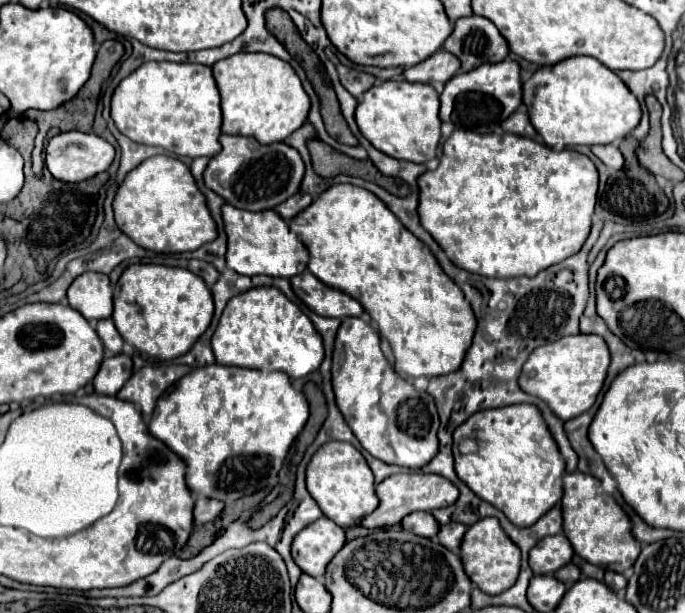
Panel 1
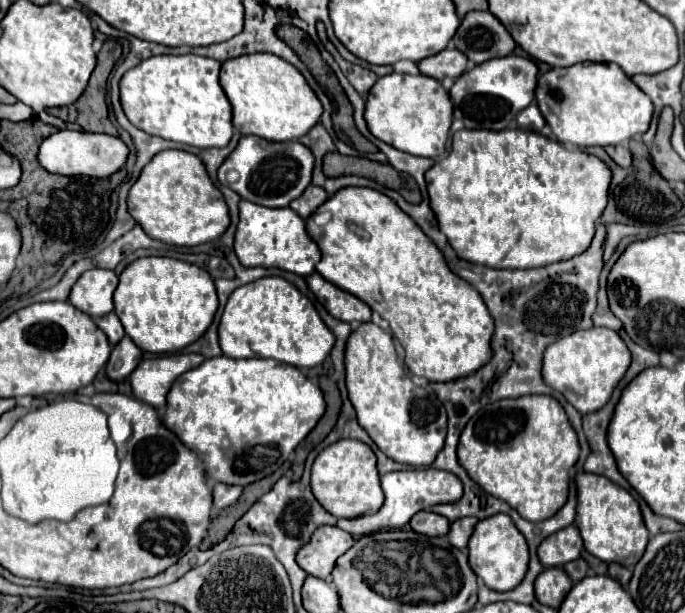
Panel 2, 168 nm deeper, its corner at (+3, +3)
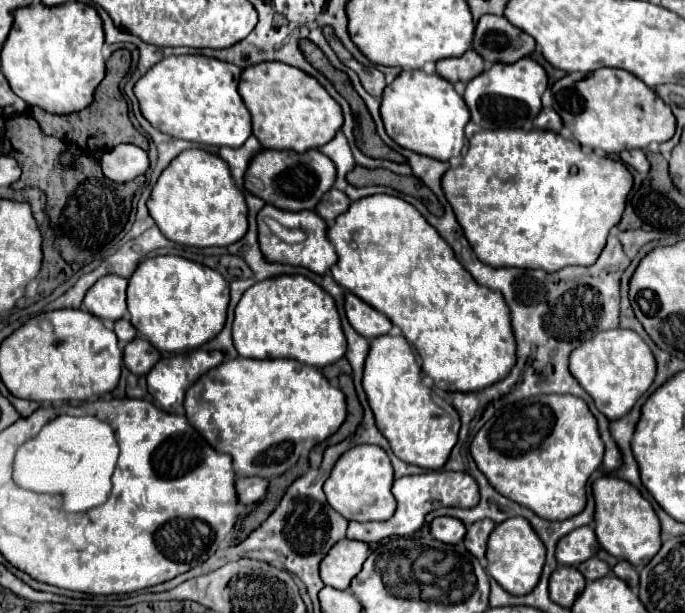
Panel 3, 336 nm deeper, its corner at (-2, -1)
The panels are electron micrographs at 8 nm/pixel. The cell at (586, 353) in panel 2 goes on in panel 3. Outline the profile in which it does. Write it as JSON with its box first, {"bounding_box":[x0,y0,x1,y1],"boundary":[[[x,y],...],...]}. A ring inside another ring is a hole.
{"bounding_box":[568,328,656,420],"boundary":[[[614,328],[594,334],[590,340],[582,342],[576,350],[572,350],[568,370],[578,380],[578,384],[590,394],[594,406],[608,420],[616,420],[624,416],[636,404],[636,400],[650,388],[656,374],[656,362],[648,344],[636,332]]]}

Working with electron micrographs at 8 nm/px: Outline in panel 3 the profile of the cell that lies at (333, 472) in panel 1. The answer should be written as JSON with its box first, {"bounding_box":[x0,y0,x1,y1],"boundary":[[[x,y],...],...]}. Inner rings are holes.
{"bounding_box":[324,446,396,522],"boundary":[[[354,446],[336,460],[330,476],[324,482],[324,494],[328,498],[328,504],[346,520],[384,522],[396,510],[396,502],[390,492],[392,482],[394,470],[384,450],[380,450],[378,446]]]}

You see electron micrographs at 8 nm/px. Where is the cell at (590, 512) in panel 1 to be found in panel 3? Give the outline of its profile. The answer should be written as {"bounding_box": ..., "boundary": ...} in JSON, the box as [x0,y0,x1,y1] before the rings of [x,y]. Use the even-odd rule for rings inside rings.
{"bounding_box":[592,476,660,568],"boundary":[[[602,476],[592,484],[594,496],[594,532],[600,546],[620,558],[628,560],[634,568],[644,568],[648,560],[660,550],[660,522],[652,510],[652,504],[628,482],[616,476]]]}

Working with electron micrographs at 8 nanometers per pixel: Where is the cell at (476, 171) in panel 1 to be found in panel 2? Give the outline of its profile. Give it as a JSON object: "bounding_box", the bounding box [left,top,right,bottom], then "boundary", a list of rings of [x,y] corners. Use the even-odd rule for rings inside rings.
{"bounding_box":[425,128,611,268],"boundary":[[[463,128],[453,134],[453,150],[449,152],[449,156],[443,158],[441,162],[437,162],[431,170],[427,170],[425,178],[427,178],[427,192],[431,198],[431,206],[439,218],[439,228],[445,232],[449,244],[453,246],[453,250],[457,252],[459,258],[469,260],[473,264],[489,266],[489,268],[535,268],[535,266],[547,266],[553,262],[569,260],[569,258],[573,258],[589,248],[593,234],[595,234],[595,222],[601,218],[601,214],[607,206],[611,168],[603,160],[599,160],[597,156],[591,156],[591,154],[581,152],[581,150],[567,150],[557,140],[549,140],[537,132],[527,132],[527,130],[520,128],[503,129],[499,132],[484,128]]]}

